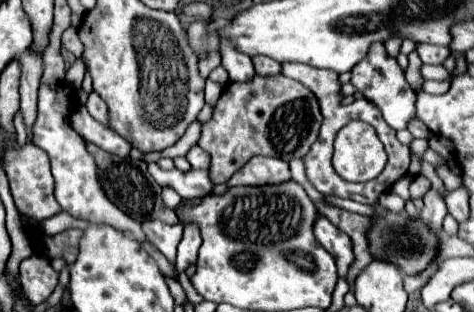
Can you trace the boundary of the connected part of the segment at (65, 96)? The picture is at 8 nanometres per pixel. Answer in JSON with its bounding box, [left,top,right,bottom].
[32,85,142,235]

